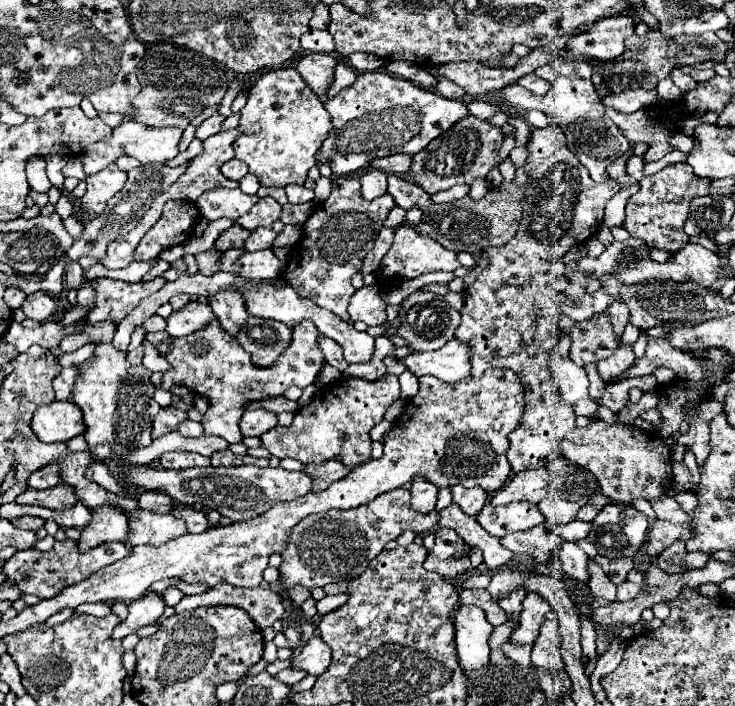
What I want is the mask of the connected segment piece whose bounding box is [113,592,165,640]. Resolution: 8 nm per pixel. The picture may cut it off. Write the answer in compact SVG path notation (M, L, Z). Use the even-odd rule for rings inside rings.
M147 592L143 598L129 604L129 616L121 624L115 626L113 638L121 640L121 638L125 638L129 634L135 634L137 628L159 620L163 610L165 610L163 598L159 594L155 594L155 592Z

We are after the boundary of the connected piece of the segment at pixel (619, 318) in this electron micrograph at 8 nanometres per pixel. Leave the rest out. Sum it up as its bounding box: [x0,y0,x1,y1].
[605,302,629,336]

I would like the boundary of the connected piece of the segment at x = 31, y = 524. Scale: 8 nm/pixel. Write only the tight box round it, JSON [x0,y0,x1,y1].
[11,516,43,530]

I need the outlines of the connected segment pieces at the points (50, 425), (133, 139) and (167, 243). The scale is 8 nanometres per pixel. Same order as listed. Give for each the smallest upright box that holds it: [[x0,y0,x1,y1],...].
[[31,400,87,442],[81,120,183,176],[133,200,199,260]]

